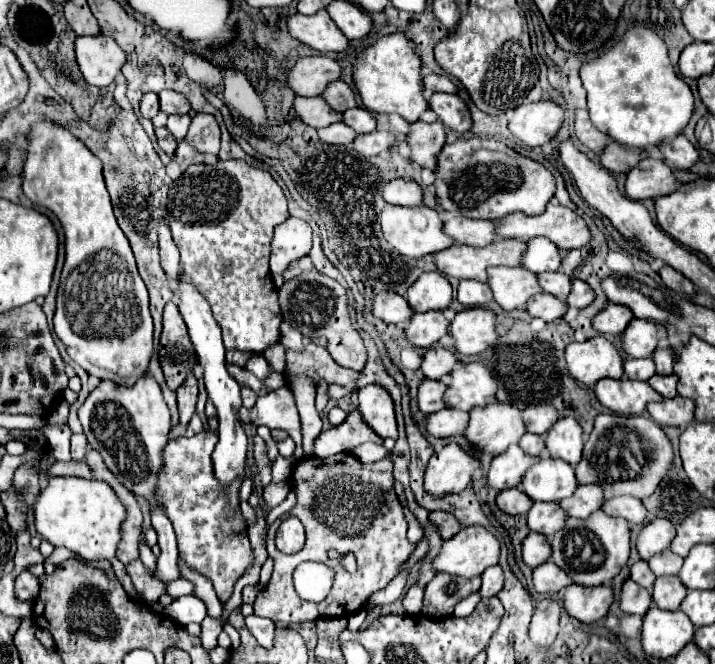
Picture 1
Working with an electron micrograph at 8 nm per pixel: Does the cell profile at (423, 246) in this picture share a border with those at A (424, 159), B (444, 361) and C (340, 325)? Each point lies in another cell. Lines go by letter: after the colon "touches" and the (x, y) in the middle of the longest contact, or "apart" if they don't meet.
A: apart
B: apart
C: apart

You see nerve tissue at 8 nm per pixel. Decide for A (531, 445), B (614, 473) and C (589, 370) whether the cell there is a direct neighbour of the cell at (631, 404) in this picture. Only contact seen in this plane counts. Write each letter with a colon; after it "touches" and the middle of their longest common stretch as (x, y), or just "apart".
A: apart
B: touches (623, 415)
C: touches (607, 377)

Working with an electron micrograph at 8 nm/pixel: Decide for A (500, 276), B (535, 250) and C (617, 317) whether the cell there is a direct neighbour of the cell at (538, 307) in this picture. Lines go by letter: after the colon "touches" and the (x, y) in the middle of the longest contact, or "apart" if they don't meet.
A: touches (533, 295)
B: apart
C: apart

